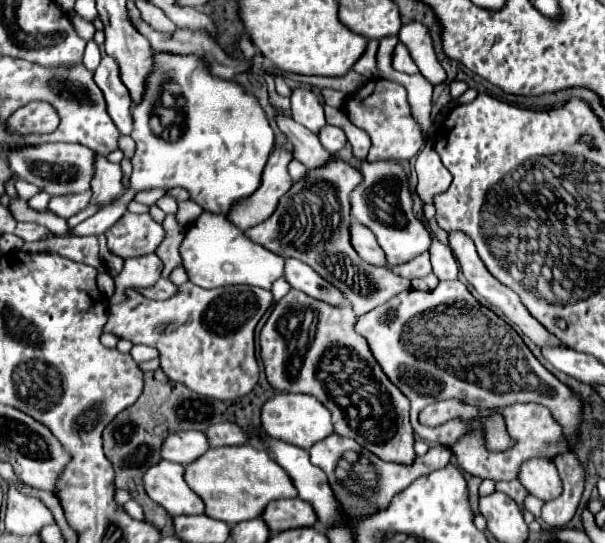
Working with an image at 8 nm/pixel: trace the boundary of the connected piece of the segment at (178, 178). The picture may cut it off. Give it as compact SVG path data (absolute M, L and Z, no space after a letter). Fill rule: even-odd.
M155 52L146 93L142 102L133 108L131 138L137 144L133 154L133 174L129 178L131 188L117 198L117 202L79 223L67 236L104 234L123 216L137 192L151 188L169 190L183 186L191 192L191 200L203 206L203 210L227 214L235 200L249 196L259 188L263 166L273 150L271 126L259 100L239 82L213 76L207 70L207 62L195 54ZM170 80L181 86L181 96L185 100L183 112L187 116L187 132L181 132L179 140L163 140L149 122L153 106L164 91L163 83Z

